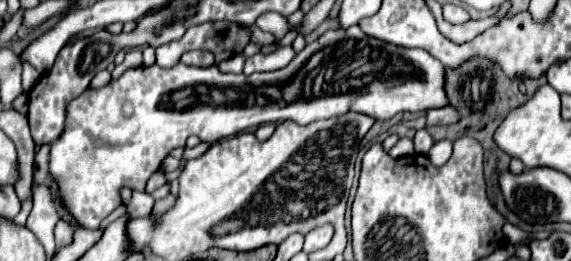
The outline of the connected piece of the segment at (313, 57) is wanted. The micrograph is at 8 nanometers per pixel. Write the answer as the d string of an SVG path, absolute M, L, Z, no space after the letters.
M357 25L349 31L327 31L317 41L305 45L305 49L299 51L285 69L269 73L231 75L221 73L217 65L201 69L187 67L183 63L171 69L161 69L159 65L135 67L125 71L119 79L109 81L103 89L87 89L81 97L69 103L65 129L49 153L49 173L55 177L61 197L77 223L87 229L99 229L99 223L121 205L119 189L131 187L143 191L147 179L161 167L167 153L175 147L185 147L189 135L215 143L271 121L291 119L307 125L317 119L343 115L347 111L369 115L375 121L385 121L405 111L429 111L447 105L443 73L441 61L423 49L405 49L385 43L365 35Z

